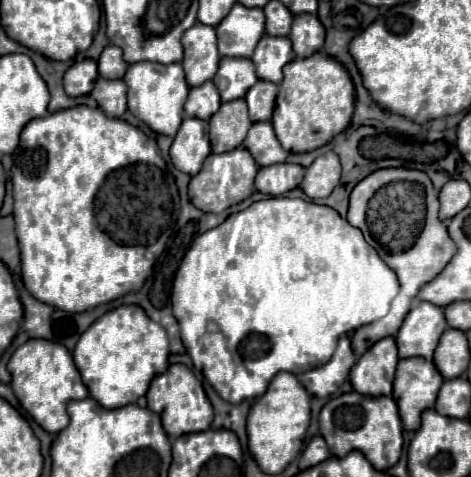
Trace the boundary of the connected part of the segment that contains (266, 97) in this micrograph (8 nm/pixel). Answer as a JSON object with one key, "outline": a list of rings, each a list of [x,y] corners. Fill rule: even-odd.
{"outline":[[[258,80],[246,94],[248,110],[250,110],[250,120],[260,122],[260,120],[270,120],[274,112],[274,100],[278,94],[278,86],[268,80]]]}

